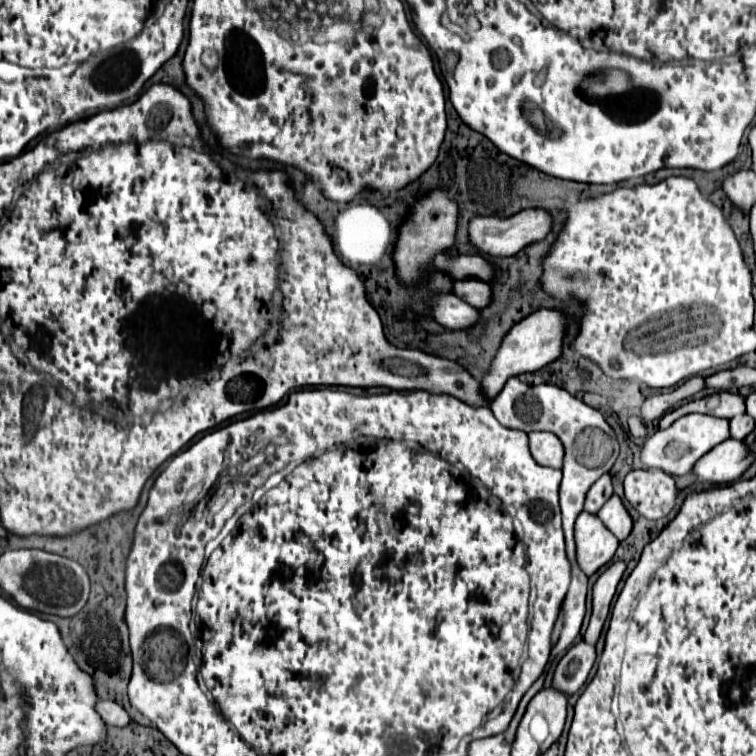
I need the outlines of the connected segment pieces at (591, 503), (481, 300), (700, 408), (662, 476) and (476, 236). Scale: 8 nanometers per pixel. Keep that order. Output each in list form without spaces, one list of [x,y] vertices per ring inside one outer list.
[[[604,474],[596,484],[592,484],[592,488],[586,494],[586,502],[584,502],[584,510],[596,514],[604,502],[612,496],[612,482],[610,482],[610,474]]]
[[[468,278],[468,280],[454,280],[452,282],[452,292],[460,300],[468,302],[470,306],[474,306],[478,310],[482,306],[486,306],[486,302],[490,302],[490,286],[486,282],[482,282],[482,280],[472,280],[472,278]]]
[[[716,392],[710,394],[702,400],[692,400],[688,404],[682,404],[662,416],[660,426],[668,428],[672,422],[676,422],[680,416],[690,414],[690,412],[700,412],[700,414],[710,414],[716,418],[734,418],[738,414],[744,414],[744,398],[740,394],[730,394],[730,392]]]
[[[632,470],[624,478],[624,498],[648,520],[666,518],[678,498],[676,482],[662,470]]]
[[[522,210],[510,218],[494,218],[494,216],[474,216],[468,222],[468,244],[476,248],[480,254],[488,254],[494,258],[514,256],[518,250],[528,246],[530,242],[542,240],[550,230],[550,216],[544,210]]]

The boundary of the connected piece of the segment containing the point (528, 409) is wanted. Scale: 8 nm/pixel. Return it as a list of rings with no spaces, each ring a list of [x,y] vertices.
[[[512,376],[506,382],[506,386],[502,388],[502,392],[492,400],[490,410],[494,412],[494,416],[498,418],[498,422],[502,426],[506,426],[506,428],[518,428],[518,430],[524,430],[524,432],[532,432],[532,430],[554,432],[560,438],[566,454],[572,454],[574,436],[578,436],[588,426],[602,428],[602,430],[608,428],[606,432],[612,432],[610,426],[606,424],[604,416],[598,410],[594,410],[588,404],[584,404],[582,400],[574,398],[564,388],[558,388],[554,384],[530,386],[530,384],[524,384],[516,376]]]

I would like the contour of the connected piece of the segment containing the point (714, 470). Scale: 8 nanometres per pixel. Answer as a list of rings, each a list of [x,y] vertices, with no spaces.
[[[728,438],[716,448],[712,448],[708,454],[704,454],[694,464],[692,474],[702,482],[726,484],[740,478],[742,472],[752,464],[752,460],[754,456],[748,454],[748,448],[744,446],[744,442]]]

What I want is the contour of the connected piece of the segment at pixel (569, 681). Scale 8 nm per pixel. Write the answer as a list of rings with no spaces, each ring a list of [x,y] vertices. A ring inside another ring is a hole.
[[[586,642],[574,644],[558,662],[552,676],[552,688],[562,692],[564,696],[576,694],[582,688],[582,684],[588,680],[594,660],[596,660],[594,646],[588,646]]]

